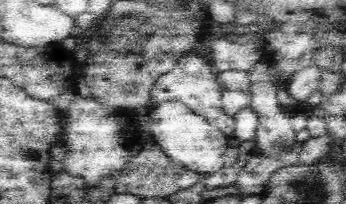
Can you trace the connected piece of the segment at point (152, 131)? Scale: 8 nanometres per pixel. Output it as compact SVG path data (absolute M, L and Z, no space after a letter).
M176 101L157 105L149 110L142 121L145 122L146 131L161 146L162 152L165 152L165 155L175 163L179 162L188 170L205 176L217 173L226 167L227 135L219 128L209 124L203 116L193 113L187 106Z

